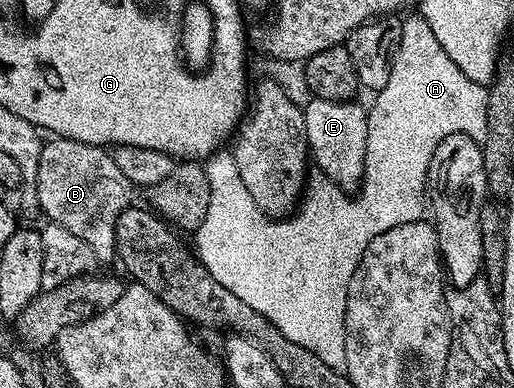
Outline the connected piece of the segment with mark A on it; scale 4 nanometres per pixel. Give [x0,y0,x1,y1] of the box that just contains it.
[192,16,488,371]

